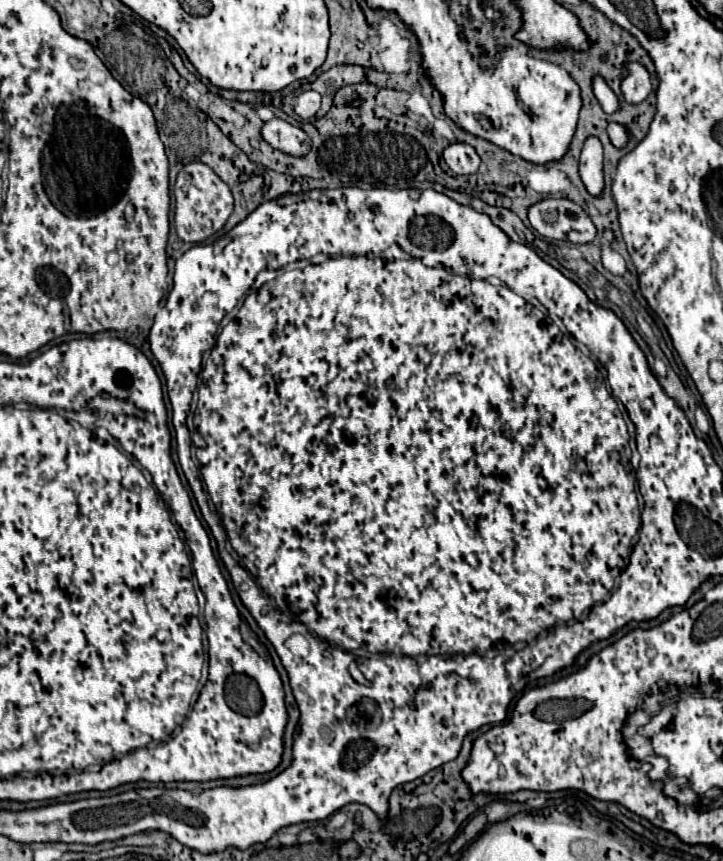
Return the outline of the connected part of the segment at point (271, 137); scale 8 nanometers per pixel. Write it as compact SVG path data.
M272 118L264 122L262 136L272 148L286 152L290 156L306 156L312 146L310 136L302 128L292 126L282 118Z

